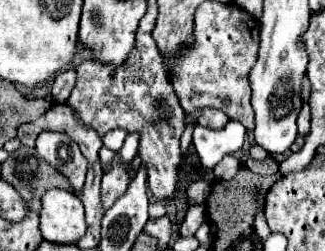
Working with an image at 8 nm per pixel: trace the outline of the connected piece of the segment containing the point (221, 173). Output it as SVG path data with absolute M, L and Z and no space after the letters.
M225 155L221 159L221 163L213 167L213 173L215 173L217 181L225 181L225 179L231 181L237 171L239 171L239 161L237 161L235 155Z

